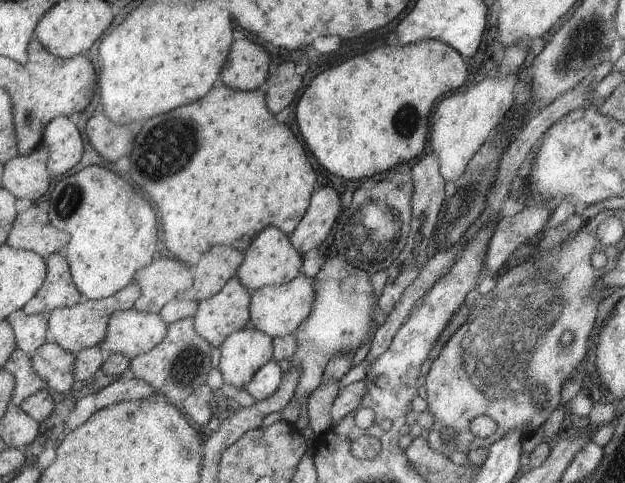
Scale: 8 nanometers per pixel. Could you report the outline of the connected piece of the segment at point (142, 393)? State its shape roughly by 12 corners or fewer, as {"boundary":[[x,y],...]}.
{"boundary":[[116,380],[93,389],[97,409],[155,396],[143,380]]}

